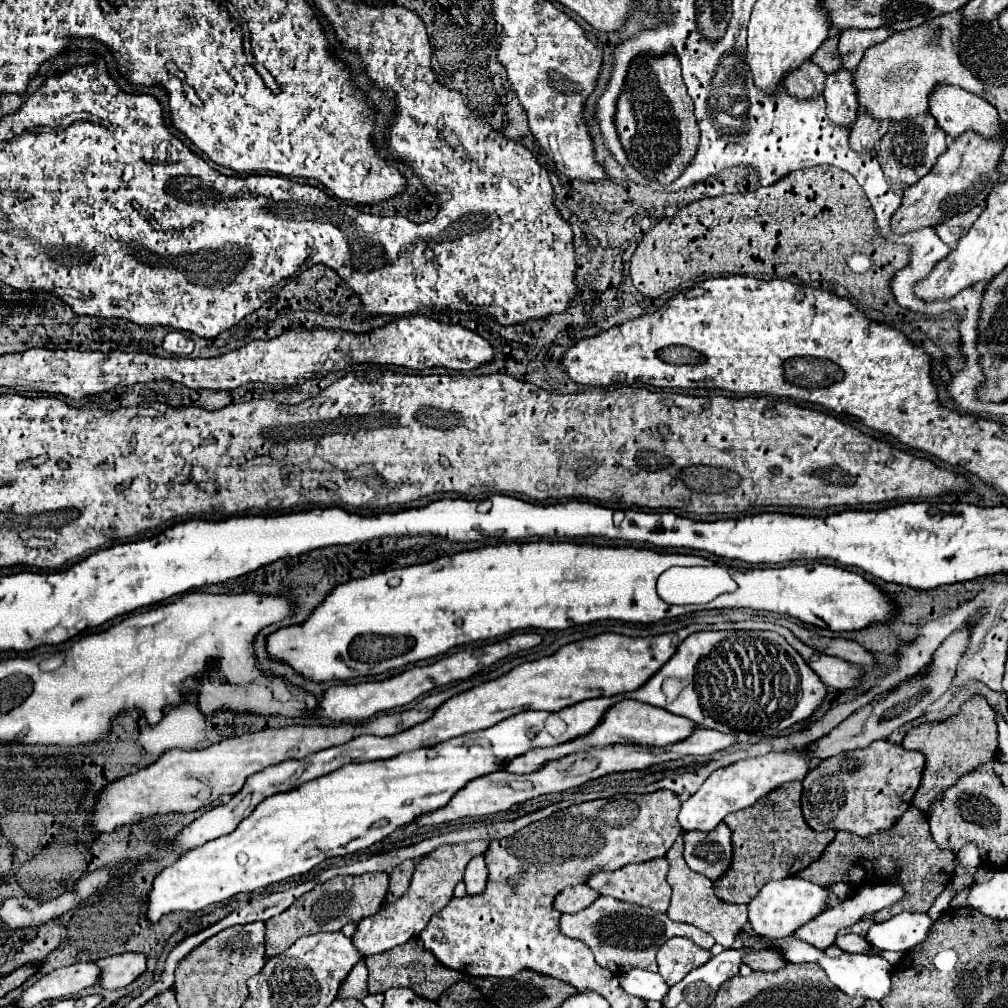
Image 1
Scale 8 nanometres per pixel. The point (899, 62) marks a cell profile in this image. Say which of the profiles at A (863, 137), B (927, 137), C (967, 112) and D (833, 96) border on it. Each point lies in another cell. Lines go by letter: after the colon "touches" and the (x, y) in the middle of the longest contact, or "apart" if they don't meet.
A: touches (874, 117)
B: touches (909, 116)
C: touches (949, 84)
D: touches (856, 90)

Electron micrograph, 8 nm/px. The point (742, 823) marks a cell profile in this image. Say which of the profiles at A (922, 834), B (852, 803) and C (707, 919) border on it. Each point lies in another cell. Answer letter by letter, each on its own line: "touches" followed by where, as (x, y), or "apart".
A: touches (819, 858)
B: touches (804, 817)
C: touches (724, 901)

